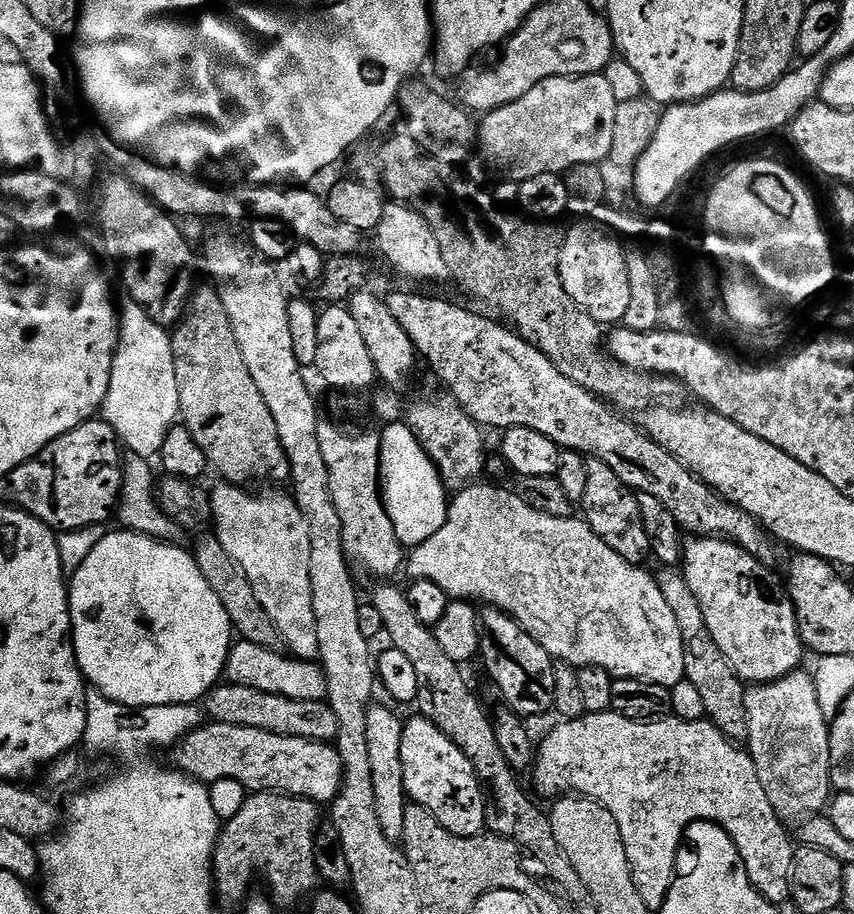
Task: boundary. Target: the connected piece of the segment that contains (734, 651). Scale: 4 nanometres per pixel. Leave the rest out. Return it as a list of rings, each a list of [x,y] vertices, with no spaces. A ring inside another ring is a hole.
[[[701,536],[685,543],[682,571],[690,590],[694,590],[694,598],[698,598],[698,606],[702,606],[702,618],[706,618],[706,630],[710,630],[710,638],[718,642],[718,650],[722,650],[741,680],[749,685],[771,684],[801,667],[800,659],[806,656],[806,649],[800,641],[796,611],[781,577],[779,580],[769,565],[761,564],[755,556],[731,540]]]

